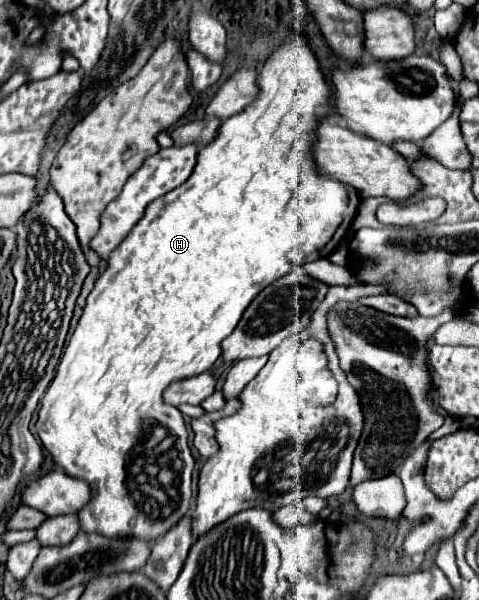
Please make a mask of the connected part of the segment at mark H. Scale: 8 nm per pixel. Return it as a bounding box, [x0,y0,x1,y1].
[36,31,358,541]

